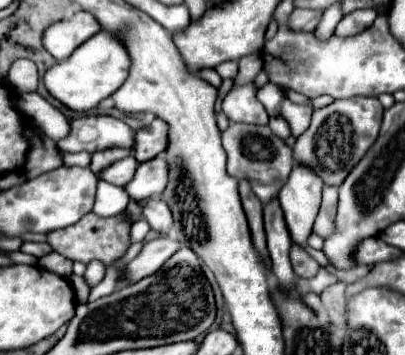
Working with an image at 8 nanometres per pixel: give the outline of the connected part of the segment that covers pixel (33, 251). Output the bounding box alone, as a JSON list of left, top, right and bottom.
[20,243,52,259]

